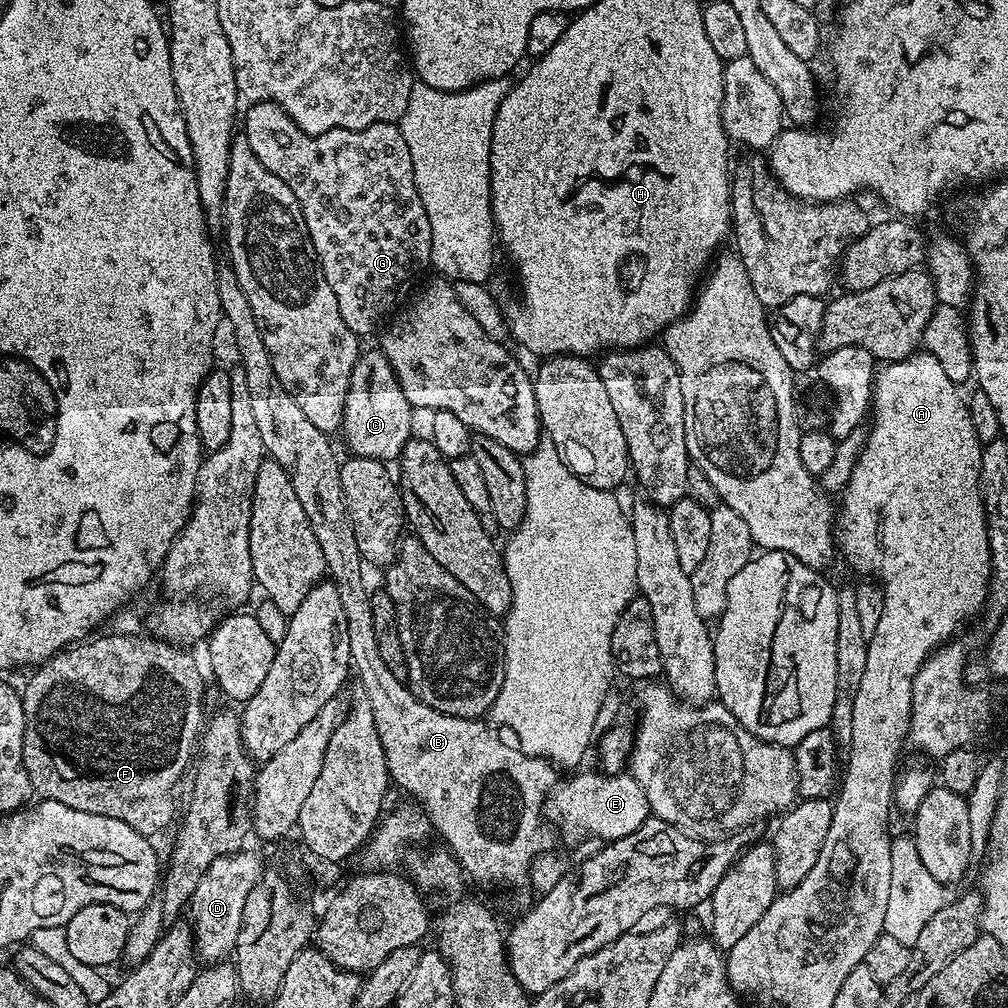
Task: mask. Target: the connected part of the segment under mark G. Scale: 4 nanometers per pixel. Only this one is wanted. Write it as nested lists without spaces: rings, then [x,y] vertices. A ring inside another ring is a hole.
[[[257,100],[249,103],[247,107],[248,113],[245,116],[243,113],[242,116],[242,134],[246,138],[246,142],[250,142],[250,150],[254,150],[258,162],[262,162],[262,166],[266,166],[266,170],[270,170],[270,174],[282,178],[282,182],[286,182],[286,186],[290,186],[290,190],[294,190],[294,198],[298,198],[298,206],[302,206],[302,218],[306,222],[306,230],[310,234],[310,242],[314,242],[314,250],[318,262],[322,266],[322,274],[326,278],[326,282],[330,282],[330,290],[334,290],[334,298],[338,298],[338,311],[342,314],[342,322],[346,322],[346,326],[350,326],[350,330],[357,338],[365,338],[364,336],[370,335],[376,327],[379,329],[389,319],[388,311],[395,306],[400,291],[424,267],[427,269],[432,263],[433,244],[430,242],[430,218],[426,218],[426,206],[422,206],[422,198],[418,198],[418,186],[414,186],[414,162],[410,162],[410,146],[406,146],[406,138],[402,138],[399,127],[392,122],[371,124],[362,130],[335,128],[326,130],[326,134],[311,136],[293,122],[290,114],[286,114],[286,110],[282,110],[282,106],[278,106],[274,102]]]

